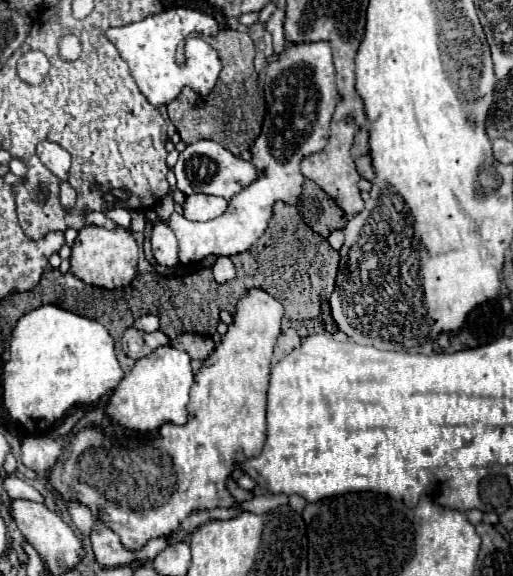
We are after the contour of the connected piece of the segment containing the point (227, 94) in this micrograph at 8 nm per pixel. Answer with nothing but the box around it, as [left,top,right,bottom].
[167,28,265,154]

